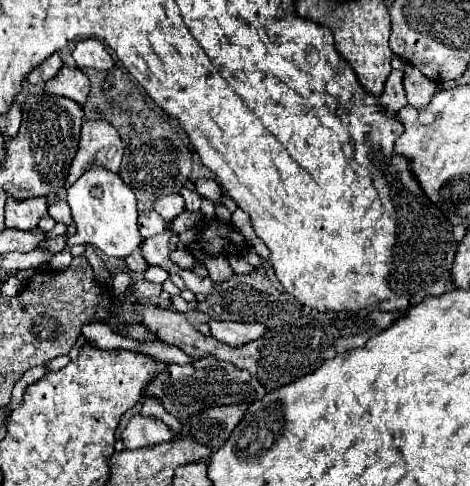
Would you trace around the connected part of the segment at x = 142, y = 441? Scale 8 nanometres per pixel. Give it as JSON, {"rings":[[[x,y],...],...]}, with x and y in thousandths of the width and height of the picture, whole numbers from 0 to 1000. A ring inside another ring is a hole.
{"rings":[[[285,856],[277,860],[272,877],[260,885],[260,909],[272,926],[289,926],[302,918],[328,918],[328,914],[345,914],[362,905],[366,905],[362,881],[336,860]]]}

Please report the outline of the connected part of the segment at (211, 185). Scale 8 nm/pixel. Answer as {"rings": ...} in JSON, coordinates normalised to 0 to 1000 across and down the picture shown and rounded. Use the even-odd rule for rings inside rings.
{"rings":[[[417,370],[417,383],[426,383],[426,399],[434,403],[434,407],[447,407],[451,416],[468,416],[468,407],[472,407],[472,387],[455,374],[455,370]]]}

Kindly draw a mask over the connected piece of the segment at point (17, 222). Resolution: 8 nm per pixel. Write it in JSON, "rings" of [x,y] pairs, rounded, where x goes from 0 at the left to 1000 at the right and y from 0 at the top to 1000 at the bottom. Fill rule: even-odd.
{"rings":[[[17,403],[13,412],[13,469],[38,473],[72,473],[81,457],[102,440],[98,407],[60,407],[60,412],[30,412]]]}

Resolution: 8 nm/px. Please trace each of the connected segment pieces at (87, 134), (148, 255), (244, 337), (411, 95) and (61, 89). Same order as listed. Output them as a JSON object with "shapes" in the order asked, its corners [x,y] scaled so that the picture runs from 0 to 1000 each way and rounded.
{"shapes":[[[[226,247],[179,251],[170,276],[170,305],[162,313],[162,325],[153,329],[145,379],[157,379],[170,366],[170,358],[196,337],[251,354],[260,321],[264,321],[264,296],[234,251]]],[[[353,473],[349,481],[340,486],[323,486],[323,490],[311,490],[302,498],[302,527],[311,531],[315,543],[328,543],[328,547],[345,547],[349,556],[357,556],[362,564],[383,564],[387,551],[374,547],[366,535],[362,535],[362,477]]],[[[447,658],[447,683],[451,691],[485,712],[515,712],[532,700],[545,700],[549,691],[566,687],[566,667],[515,667],[515,663],[464,663]]],[[[868,132],[860,140],[860,185],[872,218],[902,222],[928,193],[928,173],[915,160],[906,160],[889,140]]],[[[136,136],[119,160],[102,165],[94,185],[115,198],[149,202],[174,218],[191,189],[191,165],[174,144],[166,144],[157,136]]]]}

